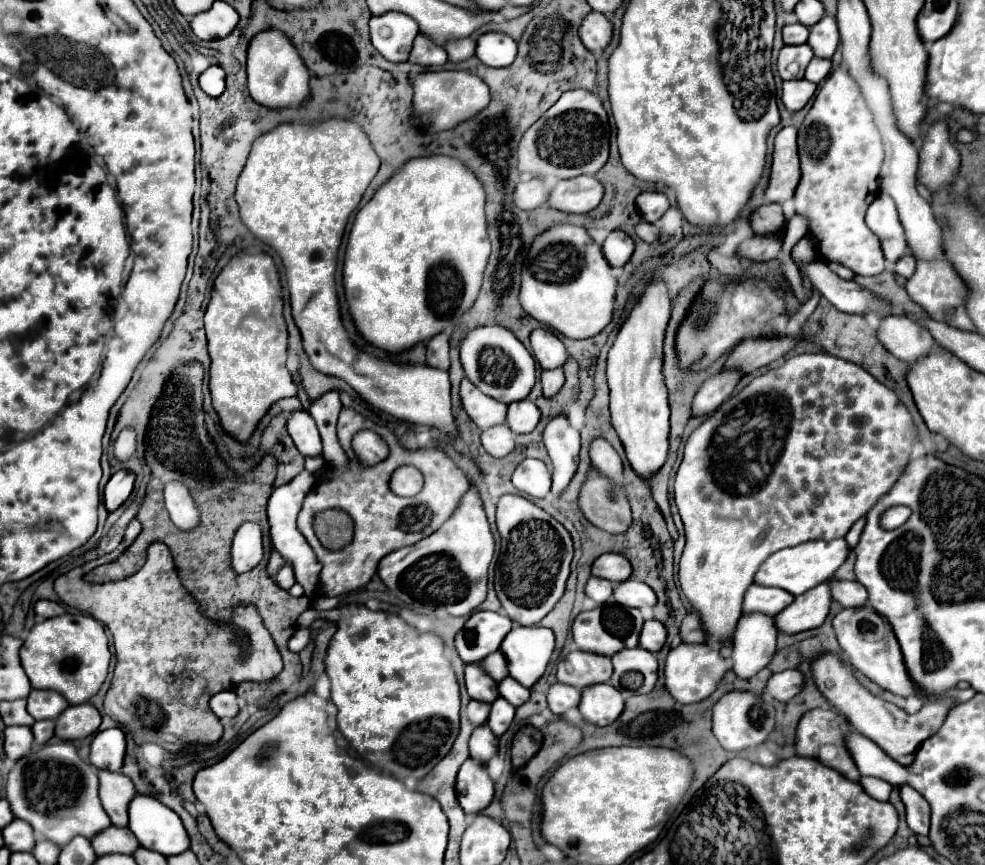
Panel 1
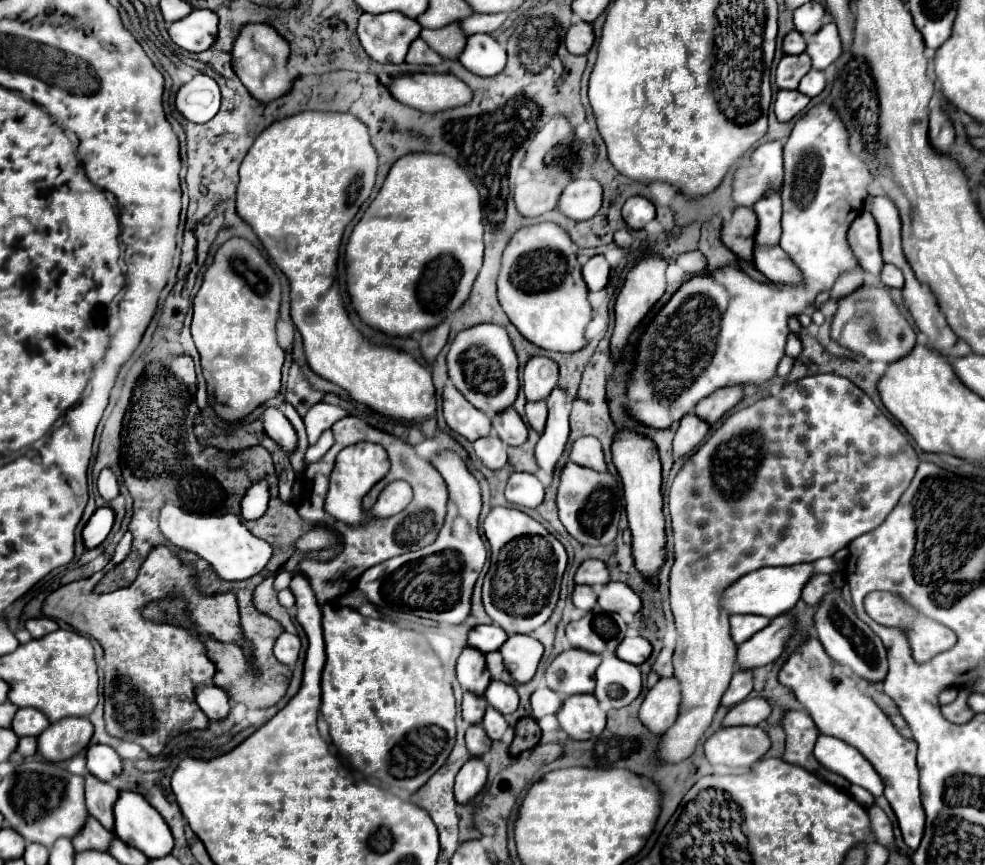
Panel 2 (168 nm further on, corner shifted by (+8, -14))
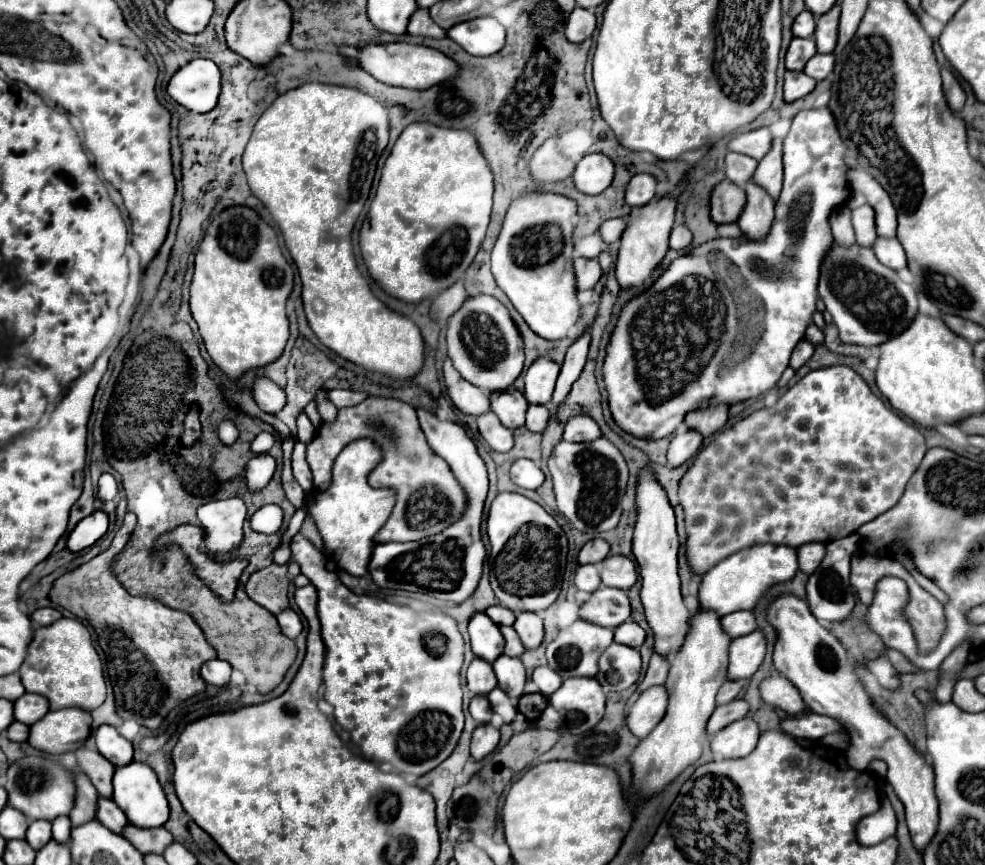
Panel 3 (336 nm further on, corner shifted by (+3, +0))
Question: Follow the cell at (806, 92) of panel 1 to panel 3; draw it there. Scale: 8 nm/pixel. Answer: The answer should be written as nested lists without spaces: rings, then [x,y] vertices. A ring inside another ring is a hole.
[[[785,72],[785,102],[795,102],[815,88],[815,80],[809,78],[805,72]]]

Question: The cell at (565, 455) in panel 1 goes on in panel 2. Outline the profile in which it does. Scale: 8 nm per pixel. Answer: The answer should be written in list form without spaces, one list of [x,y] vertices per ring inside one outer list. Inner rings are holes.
[[[554,388],[552,394],[546,398],[548,404],[548,422],[546,422],[546,430],[540,436],[540,442],[536,446],[536,460],[538,466],[542,470],[546,470],[548,474],[554,472],[554,466],[566,446],[568,440],[568,392],[562,388]]]

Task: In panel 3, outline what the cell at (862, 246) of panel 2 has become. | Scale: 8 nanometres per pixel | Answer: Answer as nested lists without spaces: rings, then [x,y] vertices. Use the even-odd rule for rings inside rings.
[[[863,204],[853,210],[853,228],[857,244],[865,244],[865,248],[871,248],[873,240],[877,240],[877,230],[875,230],[875,212],[869,204]]]

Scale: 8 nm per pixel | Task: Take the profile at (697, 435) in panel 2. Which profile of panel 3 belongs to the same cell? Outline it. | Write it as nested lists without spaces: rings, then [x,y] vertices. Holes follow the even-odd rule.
[[[681,422],[669,444],[667,466],[671,466],[671,468],[681,466],[683,462],[687,462],[689,458],[695,456],[695,452],[701,448],[701,444],[703,444],[703,436],[699,432],[689,432],[689,428],[685,428],[685,422]]]

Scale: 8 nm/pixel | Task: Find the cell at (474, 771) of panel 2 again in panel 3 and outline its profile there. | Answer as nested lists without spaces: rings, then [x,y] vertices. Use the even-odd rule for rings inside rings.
[[[491,724],[477,726],[471,738],[471,758],[475,762],[483,760],[497,748],[497,744],[499,744],[499,730],[495,730]]]

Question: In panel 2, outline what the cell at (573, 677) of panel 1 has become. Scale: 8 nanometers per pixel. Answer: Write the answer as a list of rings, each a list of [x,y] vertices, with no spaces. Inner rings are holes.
[[[568,648],[558,654],[546,670],[546,684],[560,696],[590,694],[594,690],[594,672],[602,662],[600,654],[580,648]]]

